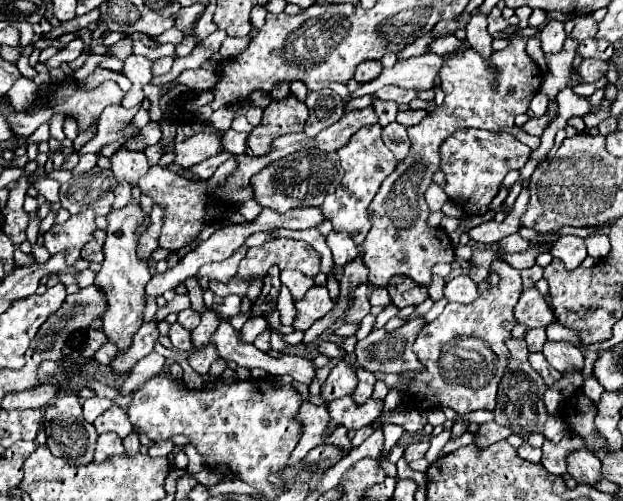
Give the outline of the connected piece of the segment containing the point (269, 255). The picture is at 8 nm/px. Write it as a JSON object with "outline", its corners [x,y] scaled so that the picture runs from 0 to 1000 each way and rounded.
{"outline":[[[435,477],[435,481],[429,481],[425,489],[419,489],[419,493],[403,493],[403,497],[396,501],[393,517],[387,517],[384,541],[377,545],[377,553],[374,553],[368,565],[355,565],[355,561],[339,557],[339,561],[335,561],[335,577],[339,577],[342,585],[348,585],[348,589],[371,589],[371,585],[384,589],[384,593],[387,593],[387,625],[393,629],[396,617],[400,617],[403,605],[406,605],[406,601],[400,597],[400,589],[396,589],[400,569],[403,569],[409,557],[429,553],[429,545],[432,545],[435,533],[448,533],[448,537],[474,537],[474,541],[483,541],[483,545],[490,545],[490,549],[506,553],[506,549],[512,545],[515,517],[512,517],[512,509],[506,505],[506,497],[496,493],[496,485],[490,485],[490,481]]]}

